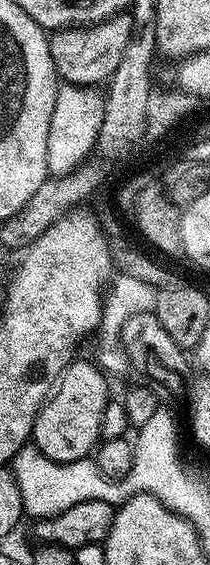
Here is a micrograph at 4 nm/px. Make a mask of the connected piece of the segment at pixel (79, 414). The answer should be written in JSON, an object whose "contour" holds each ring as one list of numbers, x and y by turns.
{"contour":[[75,358,66,365,58,377,57,385,50,393,34,423,33,447,39,448,58,464,86,460,95,451,100,440,100,418,104,418,106,405,112,399,107,373,97,363]]}

